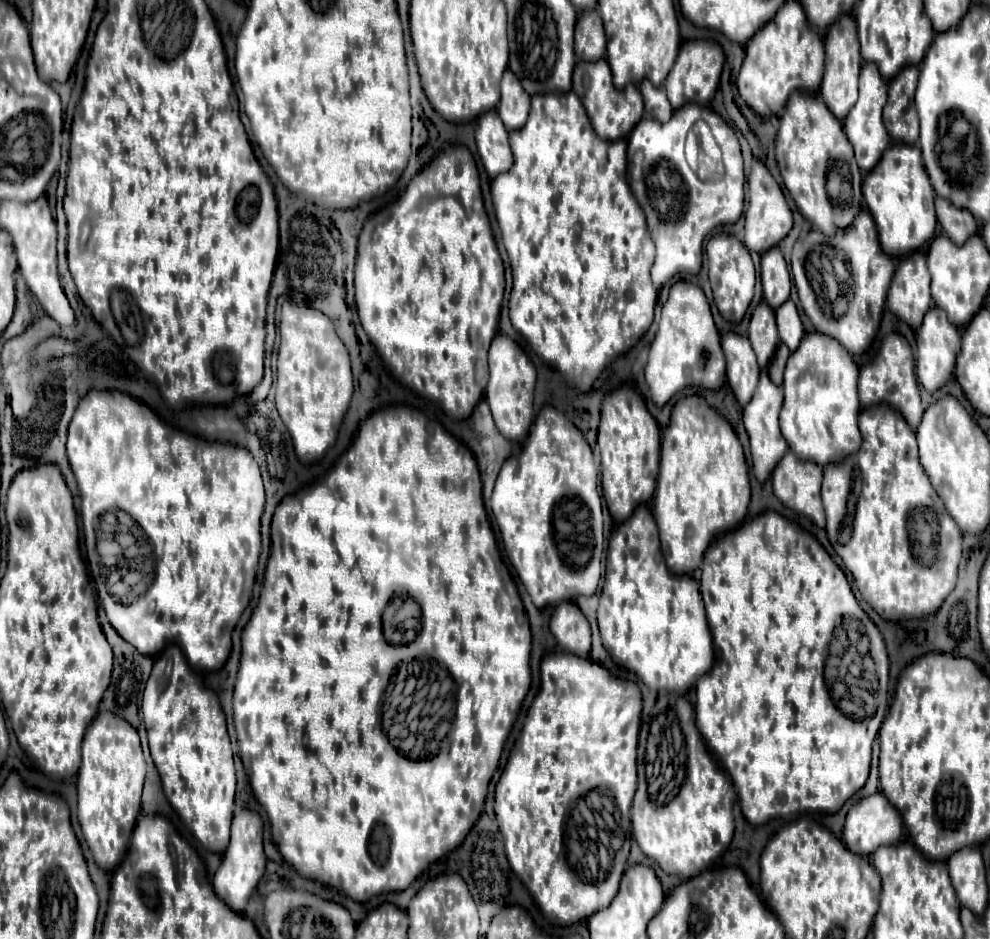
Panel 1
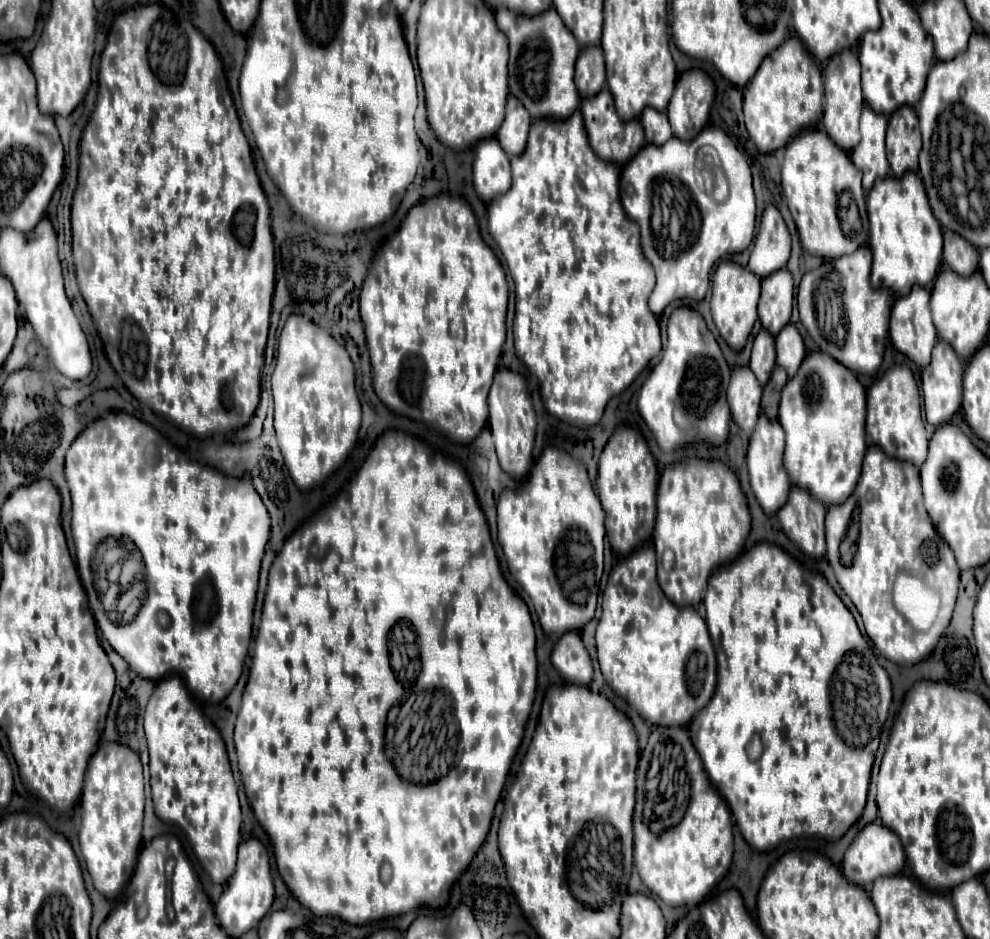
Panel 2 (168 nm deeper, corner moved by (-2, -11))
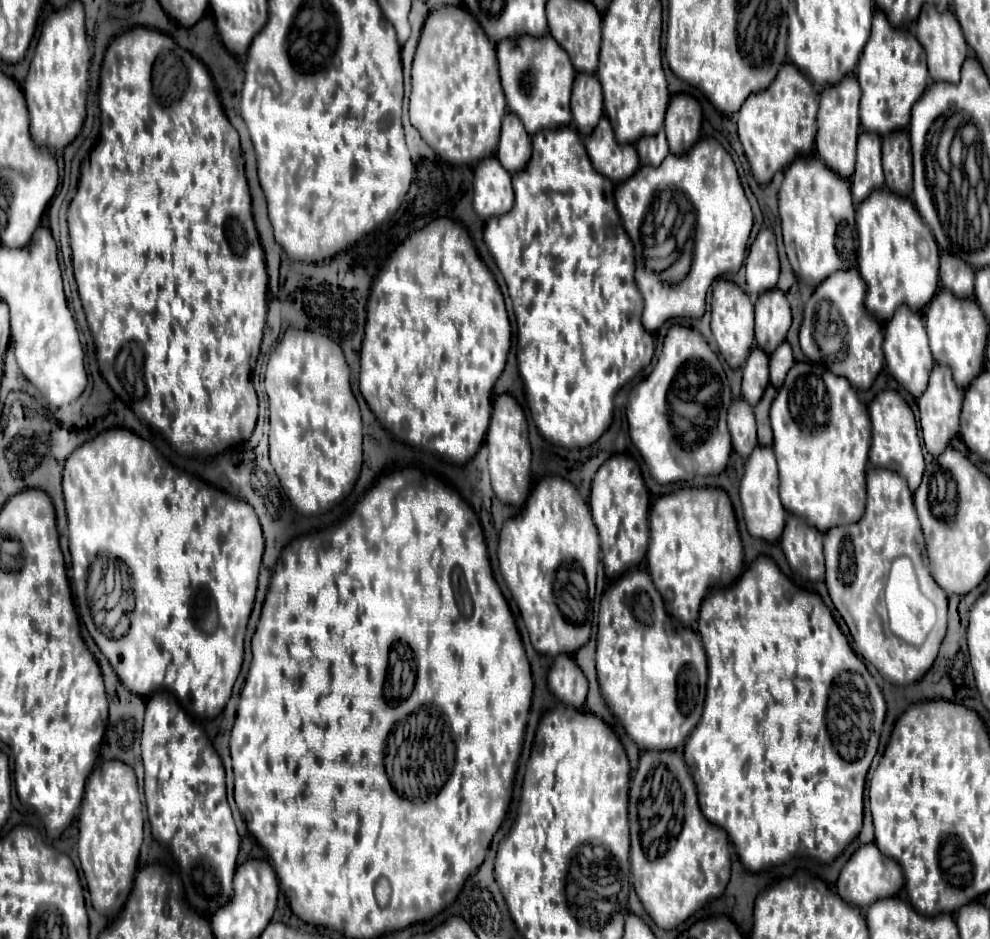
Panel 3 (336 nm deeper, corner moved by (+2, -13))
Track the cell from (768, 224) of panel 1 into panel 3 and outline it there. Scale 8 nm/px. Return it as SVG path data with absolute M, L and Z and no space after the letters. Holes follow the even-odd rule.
M770 229L758 233L746 257L746 291L760 295L776 287L780 261L776 251L776 237Z

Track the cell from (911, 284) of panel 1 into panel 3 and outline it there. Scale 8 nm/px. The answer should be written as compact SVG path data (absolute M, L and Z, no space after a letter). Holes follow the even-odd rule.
M898 307L896 315L884 327L884 353L890 375L914 397L918 399L928 385L930 371L934 367L934 359L928 347L928 335L924 327L924 319L918 313L912 313L908 307Z

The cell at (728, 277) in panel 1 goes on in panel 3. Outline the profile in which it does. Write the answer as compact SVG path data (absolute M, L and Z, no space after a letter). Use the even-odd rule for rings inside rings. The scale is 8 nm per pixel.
M716 281L712 289L712 335L716 339L720 355L732 369L746 363L754 345L754 309L744 291L730 281Z

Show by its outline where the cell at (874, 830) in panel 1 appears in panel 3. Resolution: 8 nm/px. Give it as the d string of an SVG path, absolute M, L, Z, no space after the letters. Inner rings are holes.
M872 843L872 845L862 845L850 857L850 861L844 865L844 869L840 871L840 877L836 881L836 891L846 903L850 903L858 909L866 909L876 899L896 897L900 893L902 885L904 885L904 875L900 871L900 865L894 859L888 859L886 855L882 855L878 851L878 847Z

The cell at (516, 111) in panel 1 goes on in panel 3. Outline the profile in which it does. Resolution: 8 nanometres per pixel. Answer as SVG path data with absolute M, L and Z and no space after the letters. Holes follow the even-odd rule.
M506 113L502 121L502 133L500 133L496 159L500 159L500 165L508 173L516 173L528 165L530 155L532 155L530 135L526 133L524 125L520 123L516 115Z

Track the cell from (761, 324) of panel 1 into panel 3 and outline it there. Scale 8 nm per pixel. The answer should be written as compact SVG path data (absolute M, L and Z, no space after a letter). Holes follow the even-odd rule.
M758 347L752 349L742 371L742 399L756 405L764 395L764 387L768 387L768 355Z

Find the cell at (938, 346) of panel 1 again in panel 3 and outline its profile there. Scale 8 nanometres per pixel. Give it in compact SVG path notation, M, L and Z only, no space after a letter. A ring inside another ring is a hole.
M936 365L926 393L918 399L918 411L920 411L920 425L922 425L922 439L930 455L942 455L944 447L950 445L950 441L958 435L960 429L960 407L962 407L964 391L956 387L952 379L952 371L944 365Z

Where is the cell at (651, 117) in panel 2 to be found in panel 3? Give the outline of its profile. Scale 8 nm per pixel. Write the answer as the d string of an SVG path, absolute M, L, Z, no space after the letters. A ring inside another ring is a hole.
M660 131L656 137L642 137L636 143L636 151L640 155L640 165L658 167L668 155L668 143L664 131Z

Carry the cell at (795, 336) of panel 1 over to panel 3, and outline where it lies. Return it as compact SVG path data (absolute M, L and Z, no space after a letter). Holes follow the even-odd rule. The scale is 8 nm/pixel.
M782 343L772 355L770 355L770 383L780 389L786 373L790 371L790 367L794 365L794 357L792 357L792 349L788 343Z

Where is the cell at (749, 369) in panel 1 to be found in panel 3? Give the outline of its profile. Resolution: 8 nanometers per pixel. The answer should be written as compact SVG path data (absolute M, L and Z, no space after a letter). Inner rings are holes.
M744 399L734 401L732 407L728 409L728 429L734 451L742 459L748 459L752 449L758 445L758 439L756 439L754 409L748 403L744 403Z

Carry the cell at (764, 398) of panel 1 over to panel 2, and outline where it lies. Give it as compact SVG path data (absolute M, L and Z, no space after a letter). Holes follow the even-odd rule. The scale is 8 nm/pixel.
M762 413L760 421L756 423L756 429L754 429L752 437L750 437L746 463L748 463L752 491L754 491L758 503L762 505L766 515L774 515L780 509L780 505L784 505L784 501L788 497L790 481L788 481L788 473L784 473L782 455L784 455L784 431L782 431L782 425L778 423L778 419L768 421L768 417L764 417L764 413Z

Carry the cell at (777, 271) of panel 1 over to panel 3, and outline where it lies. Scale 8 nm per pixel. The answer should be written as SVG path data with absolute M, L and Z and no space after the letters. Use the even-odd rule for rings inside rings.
M772 289L760 295L756 303L756 343L764 353L772 355L772 351L784 343L790 323L790 305L782 291Z

